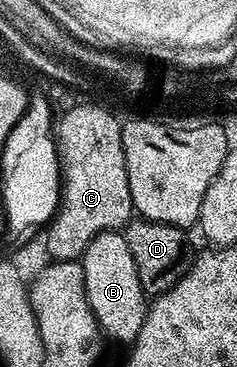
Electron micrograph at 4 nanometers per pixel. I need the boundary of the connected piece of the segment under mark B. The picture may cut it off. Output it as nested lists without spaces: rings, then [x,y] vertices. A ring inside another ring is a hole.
[[[107,230],[94,236],[94,240],[90,240],[84,250],[82,265],[88,306],[101,331],[116,342],[135,342],[140,336],[144,317],[148,314],[149,303],[142,288],[142,280],[138,280],[138,264],[134,264],[130,244],[123,233],[120,230]]]

